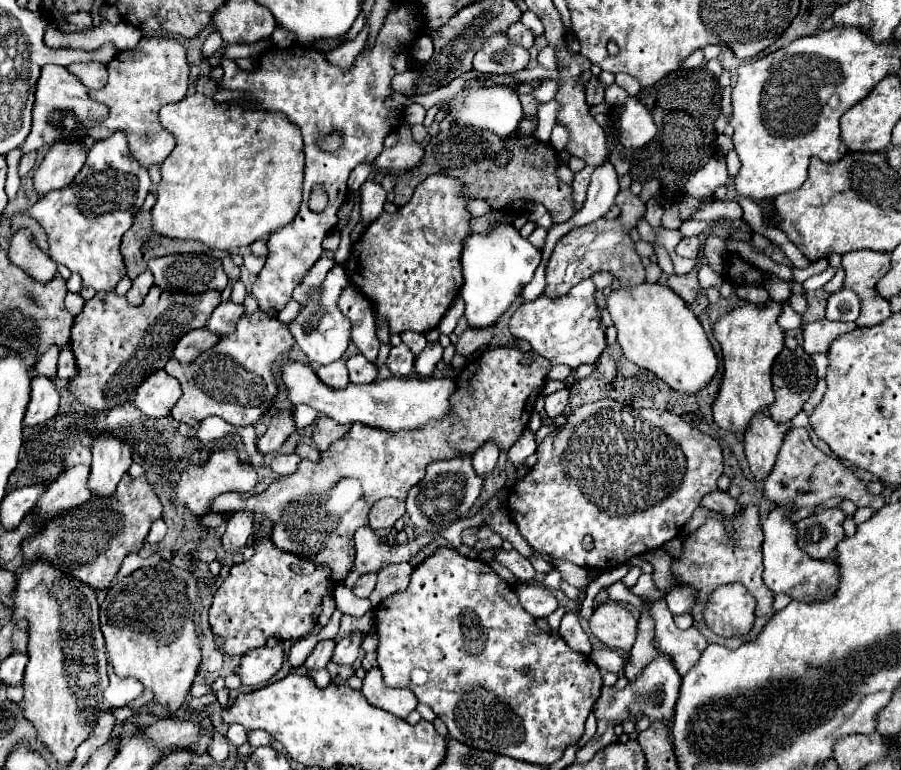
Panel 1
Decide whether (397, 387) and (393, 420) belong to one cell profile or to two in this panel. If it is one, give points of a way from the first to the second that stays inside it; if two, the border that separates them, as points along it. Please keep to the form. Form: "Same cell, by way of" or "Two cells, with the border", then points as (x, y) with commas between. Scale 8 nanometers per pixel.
Same cell, by way of (400, 404)

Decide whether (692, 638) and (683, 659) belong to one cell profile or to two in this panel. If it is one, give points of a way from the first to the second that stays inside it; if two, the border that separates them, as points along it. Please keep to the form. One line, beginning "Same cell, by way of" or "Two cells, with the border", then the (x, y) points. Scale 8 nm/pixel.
Same cell, by way of (685, 648)

